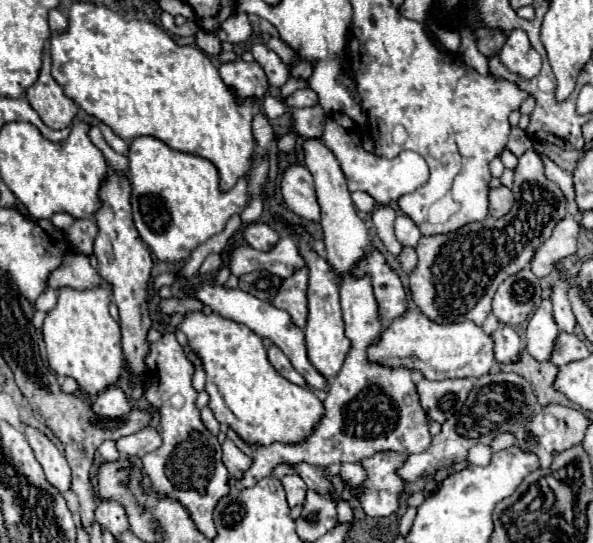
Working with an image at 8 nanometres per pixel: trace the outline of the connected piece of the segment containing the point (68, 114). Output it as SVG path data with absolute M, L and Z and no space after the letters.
M48 48L42 54L40 76L36 84L32 84L32 88L26 90L24 96L30 102L30 106L38 112L42 122L54 130L70 126L78 112L76 102L70 96L64 96L64 88L60 88L60 84L52 80Z

